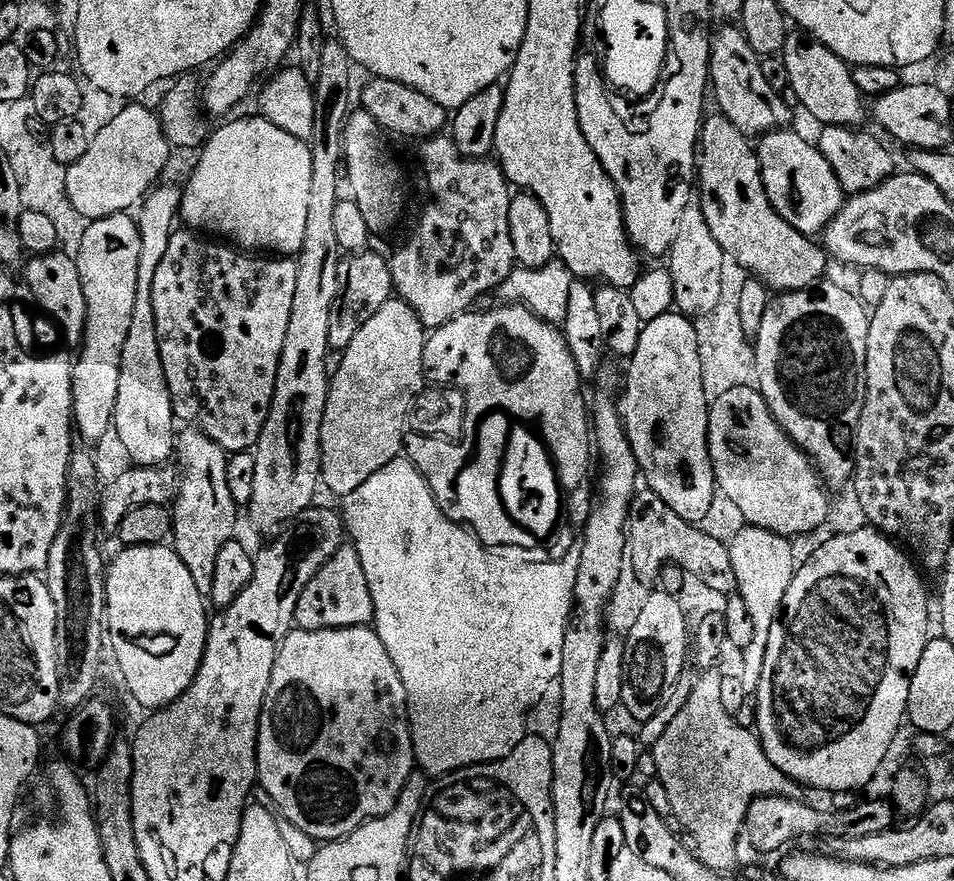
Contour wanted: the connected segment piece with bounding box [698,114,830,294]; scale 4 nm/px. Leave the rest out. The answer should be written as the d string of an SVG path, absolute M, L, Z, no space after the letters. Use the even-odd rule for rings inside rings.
M723 114L709 115L700 129L698 145L698 203L710 226L710 234L718 238L718 246L733 255L747 273L767 284L777 293L811 290L825 279L830 257L815 239L803 236L772 208L760 173L760 157L753 141L739 132Z

